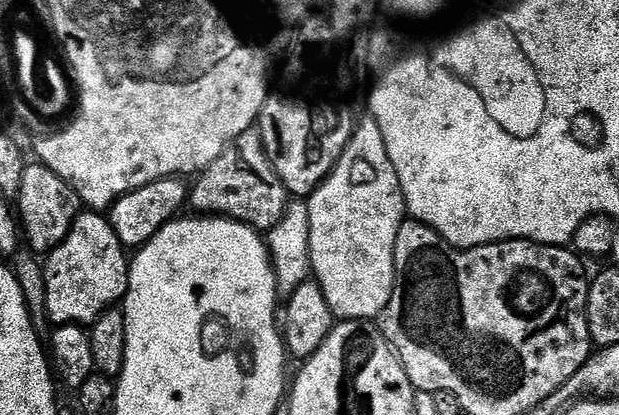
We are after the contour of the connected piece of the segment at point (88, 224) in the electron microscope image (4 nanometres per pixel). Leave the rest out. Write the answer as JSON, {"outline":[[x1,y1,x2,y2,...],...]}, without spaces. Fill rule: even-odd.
{"outline":[[81,212,71,232,44,259,45,312,54,327,88,327,105,310,112,310,124,299,129,283,126,247,101,212]]}

